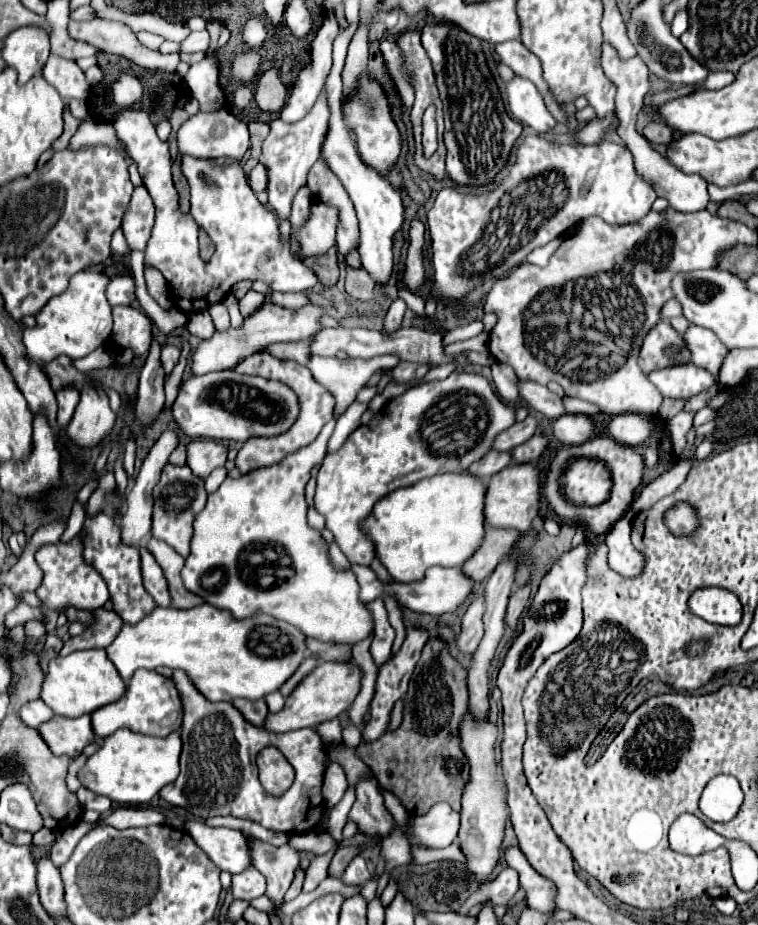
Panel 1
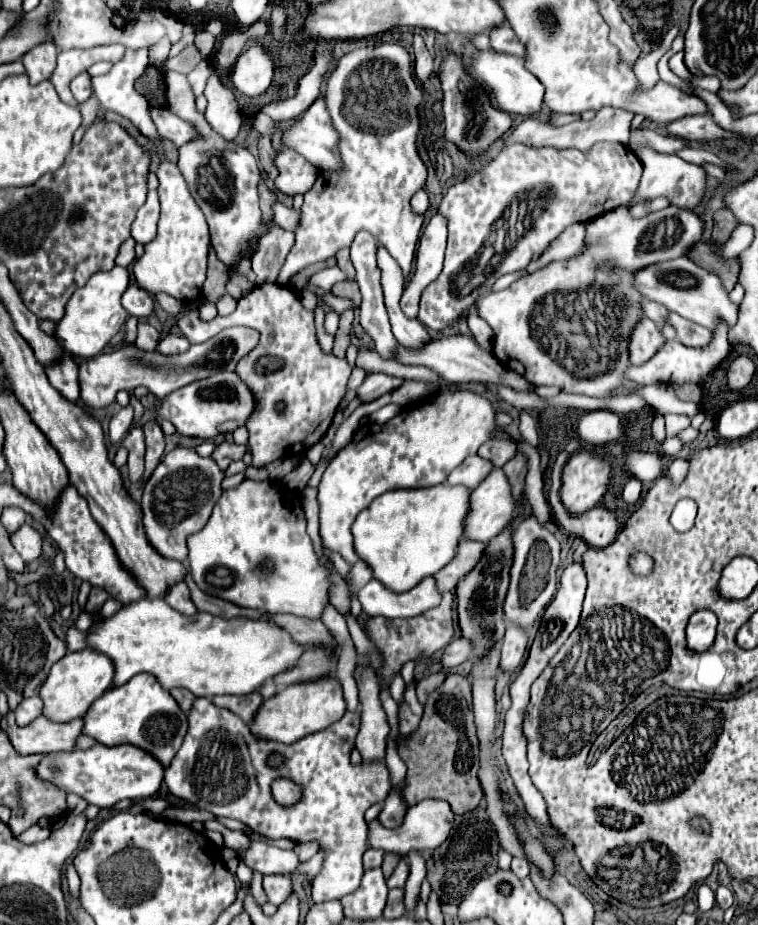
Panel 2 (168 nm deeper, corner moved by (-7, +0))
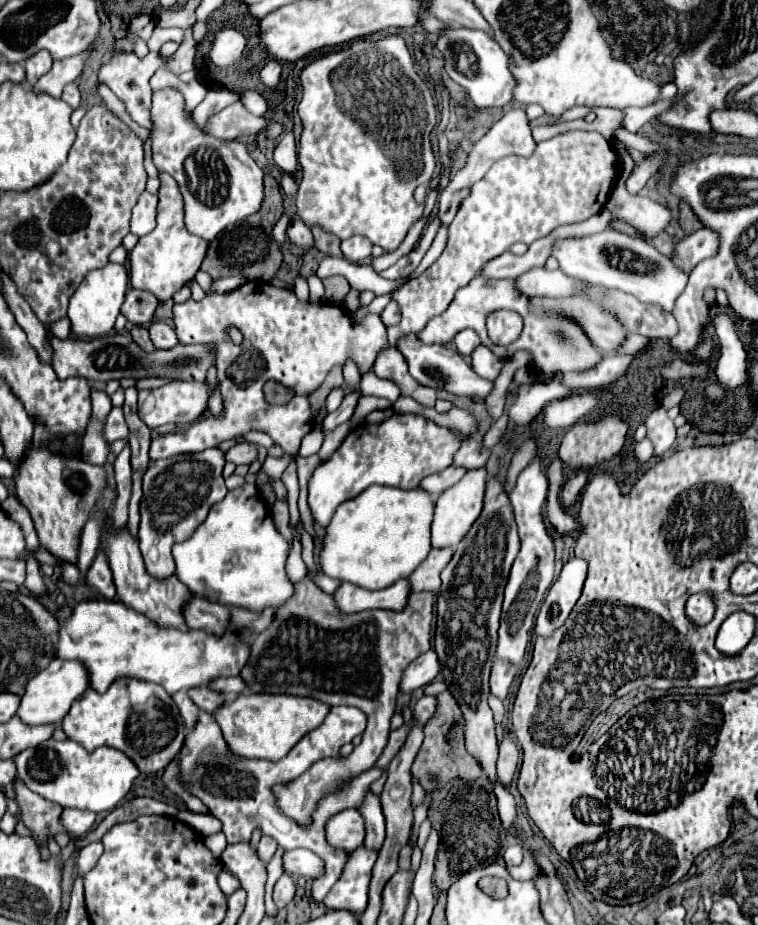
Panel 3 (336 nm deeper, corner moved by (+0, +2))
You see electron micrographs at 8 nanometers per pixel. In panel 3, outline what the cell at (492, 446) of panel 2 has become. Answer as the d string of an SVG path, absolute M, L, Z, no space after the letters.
M464 438L460 444L460 450L454 454L452 464L472 470L472 468L482 468L488 458L490 458L490 452L484 450L480 442L476 442L472 438Z

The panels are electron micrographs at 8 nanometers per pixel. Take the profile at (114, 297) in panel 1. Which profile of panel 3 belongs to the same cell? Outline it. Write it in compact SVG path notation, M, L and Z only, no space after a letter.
M130 288L128 294L126 294L126 300L122 304L122 314L132 322L132 324L138 324L138 326L144 326L148 322L152 322L152 316L154 316L154 310L158 306L158 300L144 292L144 290L134 290Z

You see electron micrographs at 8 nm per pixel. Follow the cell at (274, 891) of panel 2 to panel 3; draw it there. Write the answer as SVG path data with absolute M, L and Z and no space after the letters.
M282 874L274 886L274 902L278 908L284 908L294 898L294 878L290 874Z

